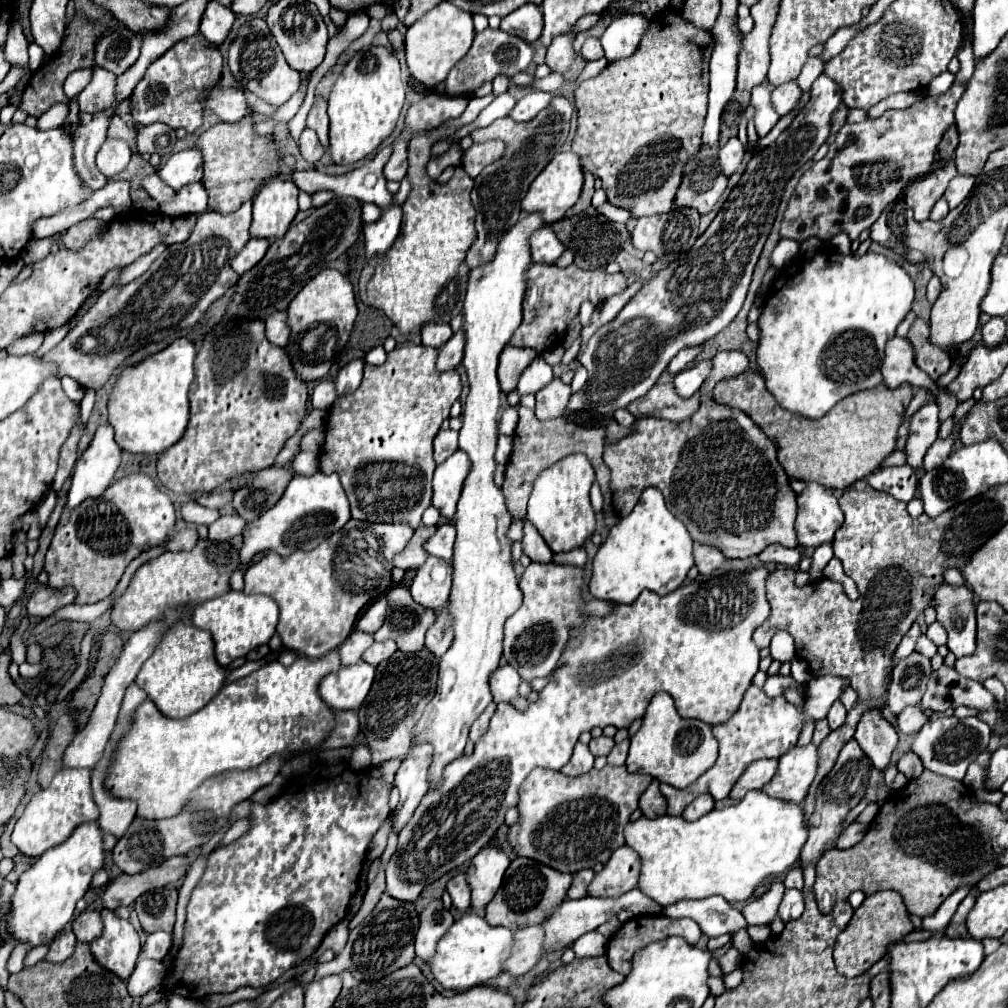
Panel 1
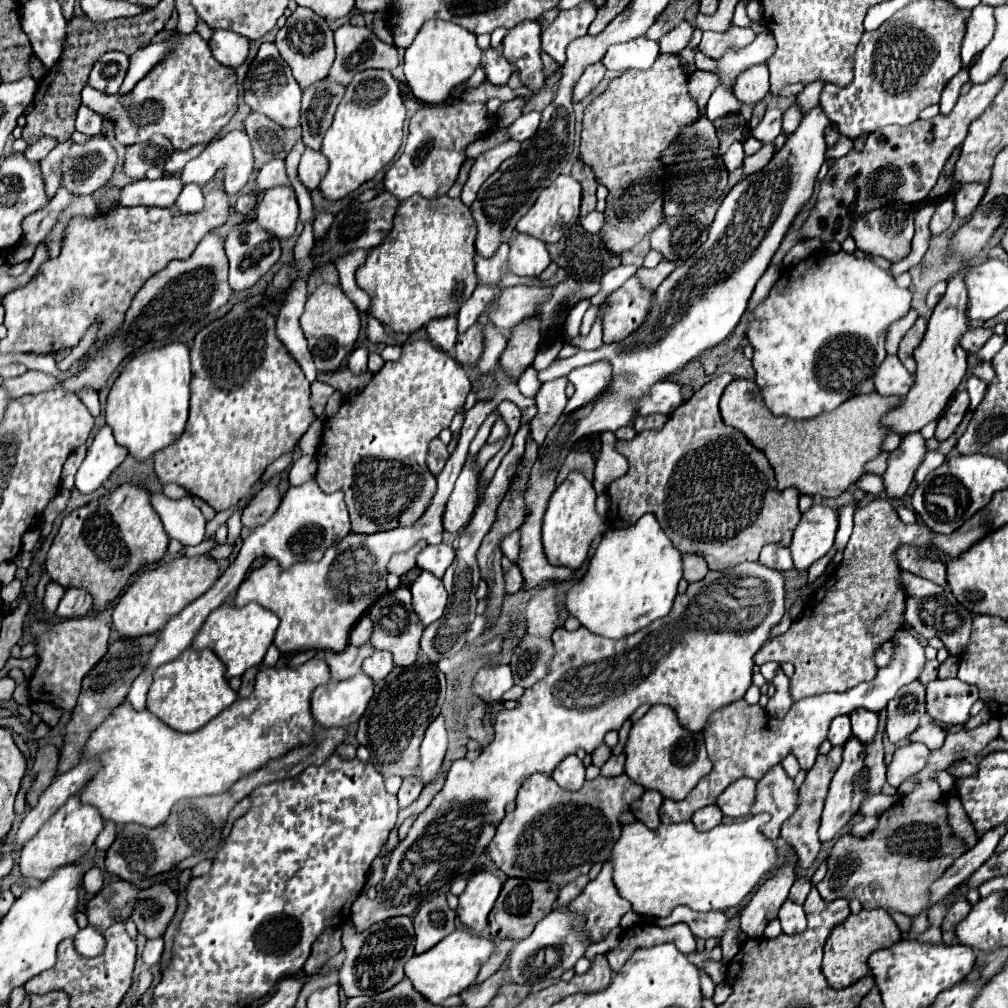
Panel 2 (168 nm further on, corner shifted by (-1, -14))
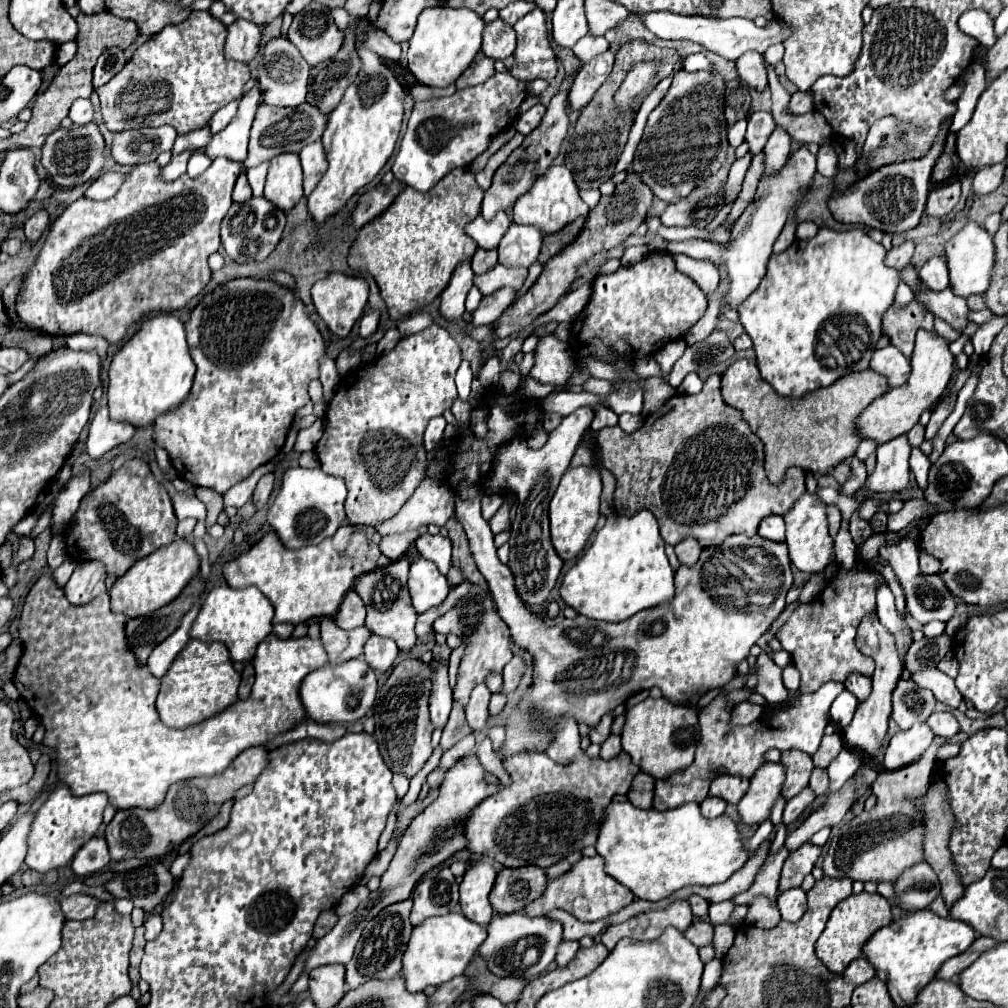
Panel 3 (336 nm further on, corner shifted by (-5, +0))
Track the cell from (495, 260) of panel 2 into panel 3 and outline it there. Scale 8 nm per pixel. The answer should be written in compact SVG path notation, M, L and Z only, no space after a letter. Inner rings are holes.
M499 212L491 222L485 222L481 216L477 216L473 222L465 226L465 232L477 242L479 248L483 250L493 250L499 246L499 240L509 228L509 218L505 212Z

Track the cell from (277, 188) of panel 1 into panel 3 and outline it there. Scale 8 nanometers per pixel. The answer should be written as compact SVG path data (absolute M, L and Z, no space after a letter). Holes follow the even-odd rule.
M281 154L271 160L263 196L283 212L303 198L303 172L297 154Z

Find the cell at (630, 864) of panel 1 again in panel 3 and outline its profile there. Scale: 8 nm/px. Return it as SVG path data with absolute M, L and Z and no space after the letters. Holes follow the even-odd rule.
M583 856L565 876L549 880L545 894L539 900L531 902L525 908L525 914L541 916L553 908L559 908L559 910L569 912L571 916L575 916L581 922L597 922L611 914L617 914L621 908L625 908L631 902L633 902L633 892L605 872L605 862L601 856L595 856L595 858Z

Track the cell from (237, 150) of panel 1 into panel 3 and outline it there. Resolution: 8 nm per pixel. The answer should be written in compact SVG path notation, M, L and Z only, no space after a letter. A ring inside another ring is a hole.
M242 172L236 180L232 199L234 202L247 202L249 198L252 198L252 190L248 184L246 174Z

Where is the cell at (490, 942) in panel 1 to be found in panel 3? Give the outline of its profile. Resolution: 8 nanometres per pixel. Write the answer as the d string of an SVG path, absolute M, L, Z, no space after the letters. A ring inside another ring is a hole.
M455 912L429 918L421 926L415 926L407 950L403 954L401 972L407 982L407 990L423 992L427 986L441 986L443 982L463 974L485 938L487 938L485 926L479 926L469 918L465 918L463 914L455 914Z

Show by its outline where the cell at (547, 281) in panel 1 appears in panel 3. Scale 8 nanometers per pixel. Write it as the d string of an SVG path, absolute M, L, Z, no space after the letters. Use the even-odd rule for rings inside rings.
M497 264L493 270L475 276L475 286L481 290L483 296L489 296L501 288L513 288L521 290L523 282L527 278L527 268L505 268Z

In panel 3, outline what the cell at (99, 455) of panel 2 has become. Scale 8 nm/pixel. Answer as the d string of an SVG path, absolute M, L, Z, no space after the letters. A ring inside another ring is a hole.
M101 408L89 428L89 438L87 438L87 454L91 458L101 458L103 454L107 454L109 450L113 450L115 446L131 440L135 428L131 424L125 422L113 422L109 418L107 408Z

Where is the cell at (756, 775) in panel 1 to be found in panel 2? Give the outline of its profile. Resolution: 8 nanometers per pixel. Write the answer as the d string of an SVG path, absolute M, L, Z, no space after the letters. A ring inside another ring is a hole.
M737 780L735 784L731 784L731 788L727 788L719 798L717 798L717 806L721 808L721 812L725 816L731 818L741 818L741 816L749 816L749 808L755 800L755 780Z

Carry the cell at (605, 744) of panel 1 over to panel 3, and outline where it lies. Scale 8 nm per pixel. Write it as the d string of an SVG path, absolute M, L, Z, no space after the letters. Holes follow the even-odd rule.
M603 716L603 720L599 722L599 726L593 728L593 730L589 732L591 742L593 742L593 744L601 744L601 742L605 742L605 740L611 736L611 724L613 724L611 716Z

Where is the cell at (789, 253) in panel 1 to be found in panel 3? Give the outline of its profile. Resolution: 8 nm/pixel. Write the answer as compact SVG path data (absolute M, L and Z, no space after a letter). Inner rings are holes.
M803 222L803 224L797 226L797 238L799 238L799 240L809 240L809 238L813 238L817 232L819 232L819 226L813 224L813 222Z

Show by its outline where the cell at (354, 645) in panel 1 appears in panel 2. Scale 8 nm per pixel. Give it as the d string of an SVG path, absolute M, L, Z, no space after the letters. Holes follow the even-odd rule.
M367 642L363 646L347 646L345 652L323 652L323 658L331 670L333 680L347 680L361 672L361 664L367 656L371 656L375 648Z

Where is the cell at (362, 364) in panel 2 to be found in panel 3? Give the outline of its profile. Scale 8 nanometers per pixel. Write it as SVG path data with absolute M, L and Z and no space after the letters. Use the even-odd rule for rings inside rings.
M369 308L367 314L361 318L361 324L359 324L359 336L361 336L363 340L371 338L371 336L375 334L375 330L377 330L377 324L379 324L379 312L373 310L373 308Z

